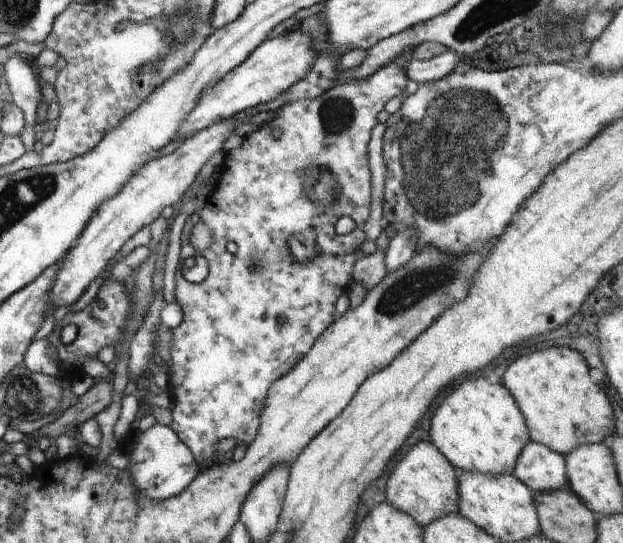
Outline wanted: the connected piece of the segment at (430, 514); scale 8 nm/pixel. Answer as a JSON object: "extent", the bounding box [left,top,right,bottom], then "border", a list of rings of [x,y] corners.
{"extent":[386,441,460,527],"border":[[[418,441],[390,471],[386,481],[387,501],[414,518],[421,527],[459,513],[460,495],[456,468],[431,441]]]}

